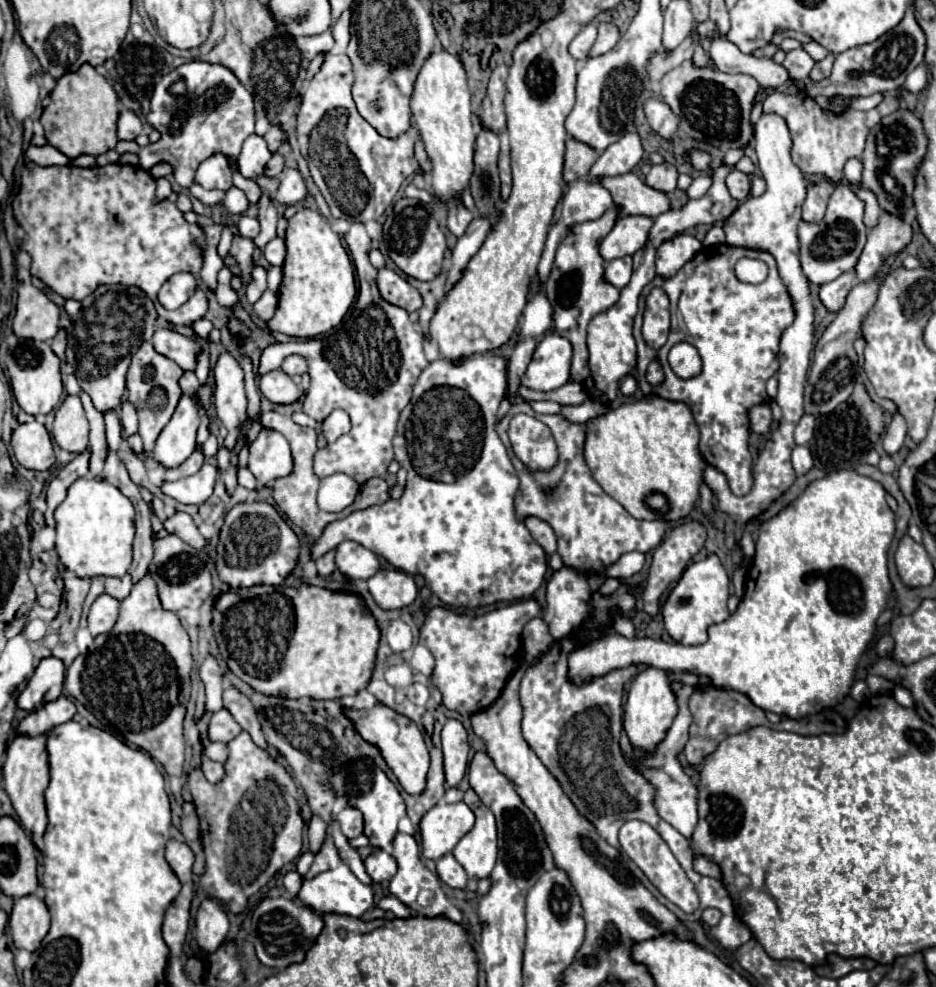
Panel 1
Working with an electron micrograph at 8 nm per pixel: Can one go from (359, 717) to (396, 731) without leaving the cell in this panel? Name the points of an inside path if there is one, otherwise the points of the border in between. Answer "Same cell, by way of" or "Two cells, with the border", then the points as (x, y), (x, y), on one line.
Same cell, by way of (378, 725)

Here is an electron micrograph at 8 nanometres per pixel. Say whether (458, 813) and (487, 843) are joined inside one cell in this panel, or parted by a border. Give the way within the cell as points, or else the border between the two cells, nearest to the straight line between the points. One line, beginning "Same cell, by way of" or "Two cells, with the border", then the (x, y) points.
Two cells, with the border (452, 853), (459, 840), (475, 825), (475, 815), (463, 801)

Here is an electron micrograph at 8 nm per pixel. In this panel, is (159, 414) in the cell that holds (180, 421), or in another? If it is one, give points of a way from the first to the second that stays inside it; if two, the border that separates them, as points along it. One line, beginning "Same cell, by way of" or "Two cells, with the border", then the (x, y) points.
Two cells, with the border (152, 452), (159, 434), (169, 423), (182, 393)

